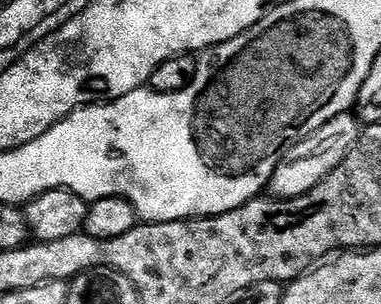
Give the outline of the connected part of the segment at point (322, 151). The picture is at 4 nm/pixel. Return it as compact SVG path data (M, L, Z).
M347 112L328 120L324 128L312 132L312 136L296 144L296 148L289 150L284 160L280 160L270 181L269 193L278 200L304 196L312 188L316 188L316 184L323 182L342 163L344 156L348 156L348 152L358 142L359 133L360 122L353 113Z

